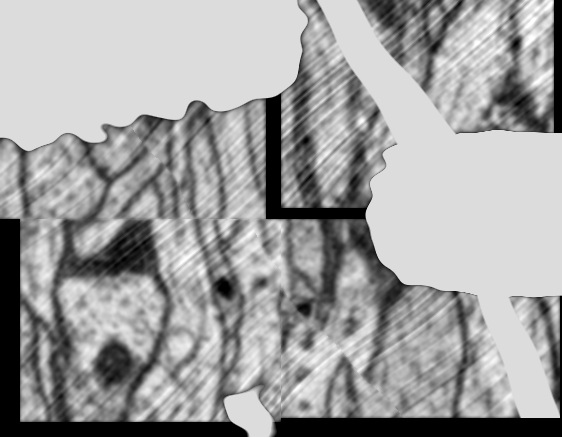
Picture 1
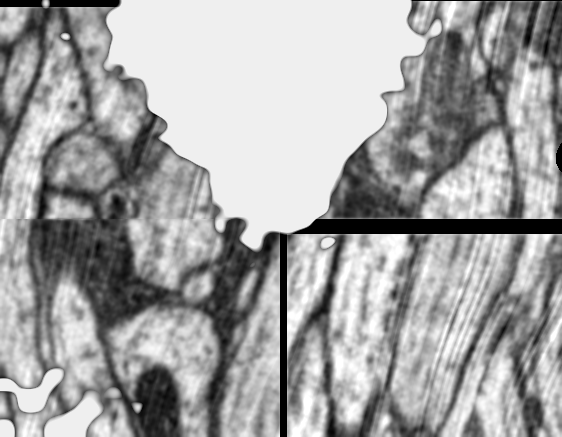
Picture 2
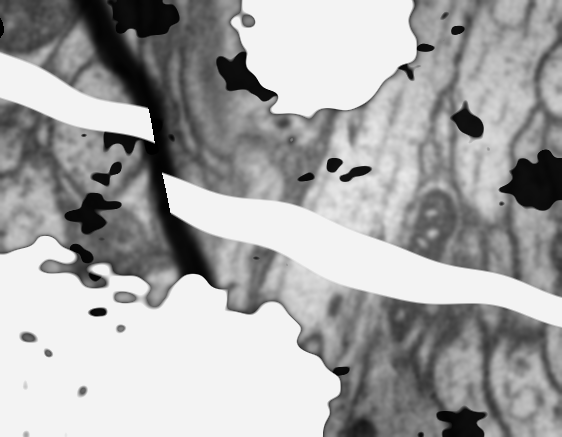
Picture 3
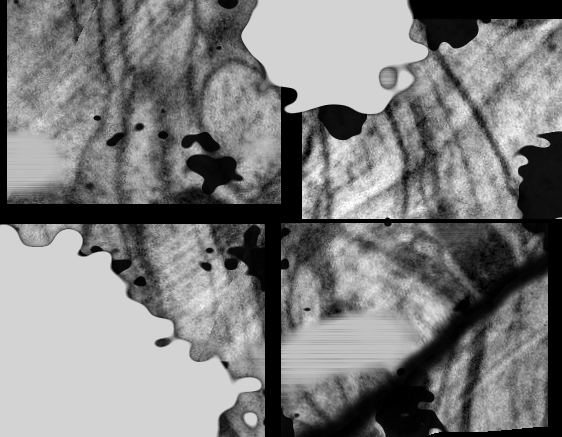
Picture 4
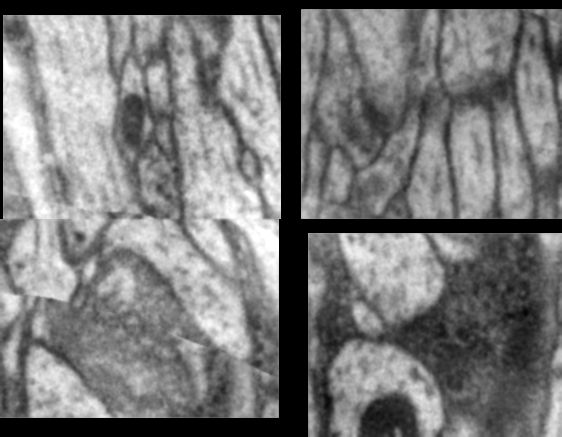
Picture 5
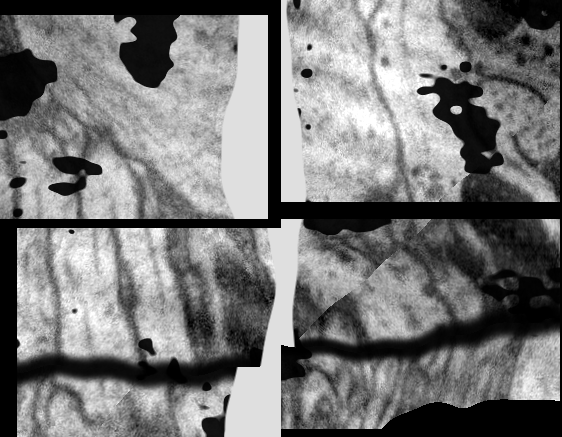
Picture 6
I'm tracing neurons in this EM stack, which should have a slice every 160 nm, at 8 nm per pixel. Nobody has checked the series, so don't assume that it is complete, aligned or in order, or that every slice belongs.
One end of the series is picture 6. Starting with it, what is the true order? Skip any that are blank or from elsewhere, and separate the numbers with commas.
6, 4, 3, 1, 2, 5

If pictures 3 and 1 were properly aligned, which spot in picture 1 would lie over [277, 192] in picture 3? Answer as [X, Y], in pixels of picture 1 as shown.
[306, 234]

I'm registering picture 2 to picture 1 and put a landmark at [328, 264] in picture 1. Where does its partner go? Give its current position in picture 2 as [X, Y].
[537, 260]

